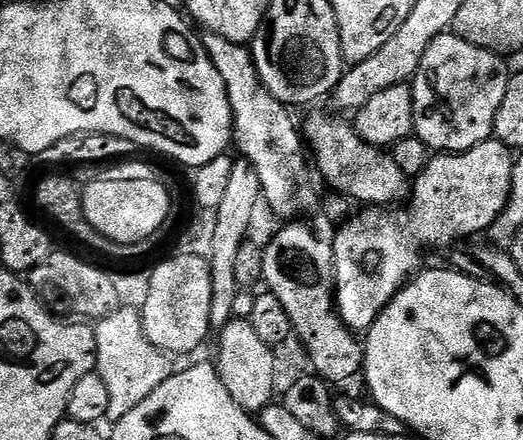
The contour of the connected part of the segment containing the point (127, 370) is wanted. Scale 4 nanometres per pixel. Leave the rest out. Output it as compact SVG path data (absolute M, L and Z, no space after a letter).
M127 304L120 305L118 310L112 310L109 316L98 319L93 326L95 332L95 370L105 380L105 388L109 392L109 412L106 416L108 423L114 424L129 416L145 396L157 392L161 384L171 377L173 367L170 366L168 355L159 350L145 336L143 316Z

